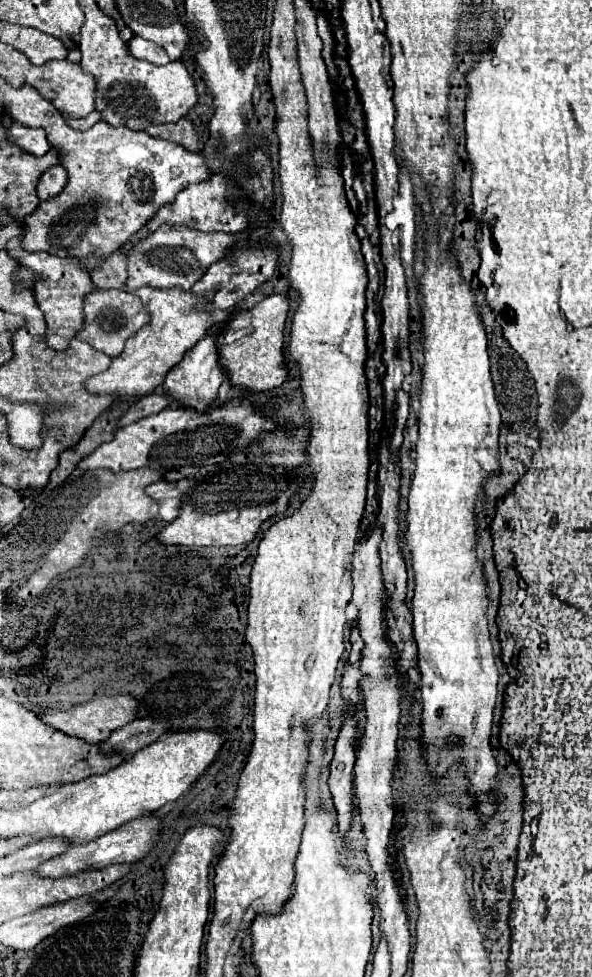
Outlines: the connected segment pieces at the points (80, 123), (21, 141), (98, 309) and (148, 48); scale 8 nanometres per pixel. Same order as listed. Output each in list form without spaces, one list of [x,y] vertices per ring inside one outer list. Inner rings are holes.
[[[93,111],[91,115],[87,115],[85,119],[71,119],[71,117],[65,117],[69,125],[73,125],[75,129],[89,129],[93,123],[97,123],[101,119],[101,115],[97,111]]]
[[[11,123],[9,137],[13,137],[13,143],[19,149],[25,149],[27,153],[33,153],[39,157],[51,149],[47,139],[45,139],[43,129],[29,129],[29,127],[23,127],[21,123]]]
[[[95,289],[87,293],[83,301],[83,311],[85,311],[83,329],[75,333],[75,339],[89,343],[97,351],[103,351],[111,357],[119,355],[123,351],[123,343],[127,341],[127,337],[131,337],[141,325],[149,321],[149,315],[143,309],[141,299],[123,289]]]
[[[139,35],[131,37],[131,41],[129,41],[129,51],[131,51],[133,57],[145,59],[145,61],[155,63],[155,65],[165,65],[165,63],[171,61],[171,59],[167,57],[167,53],[165,53],[163,47],[159,47],[157,43],[151,43],[151,41],[147,41],[147,39],[139,37]]]

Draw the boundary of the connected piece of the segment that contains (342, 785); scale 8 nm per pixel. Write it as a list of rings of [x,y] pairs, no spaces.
[[[347,713],[343,721],[343,729],[335,743],[335,757],[331,761],[329,789],[333,793],[333,803],[337,809],[337,823],[341,835],[351,827],[351,811],[353,811],[353,791],[351,791],[351,773],[355,765],[355,737],[357,737],[357,721],[355,713]]]

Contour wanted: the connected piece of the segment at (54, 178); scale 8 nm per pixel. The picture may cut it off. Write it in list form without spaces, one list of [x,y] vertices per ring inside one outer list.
[[[61,165],[49,167],[37,183],[37,197],[39,201],[47,201],[49,197],[55,197],[67,183],[67,171]]]

